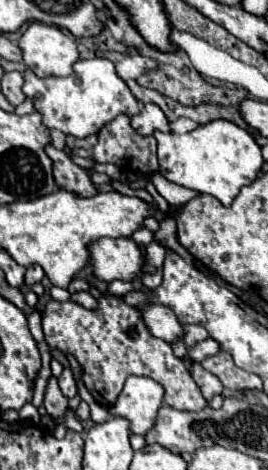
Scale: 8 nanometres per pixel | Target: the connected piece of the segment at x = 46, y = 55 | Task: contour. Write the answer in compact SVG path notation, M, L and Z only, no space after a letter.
M31 23L19 39L23 63L39 77L67 77L79 59L77 43L59 27Z

